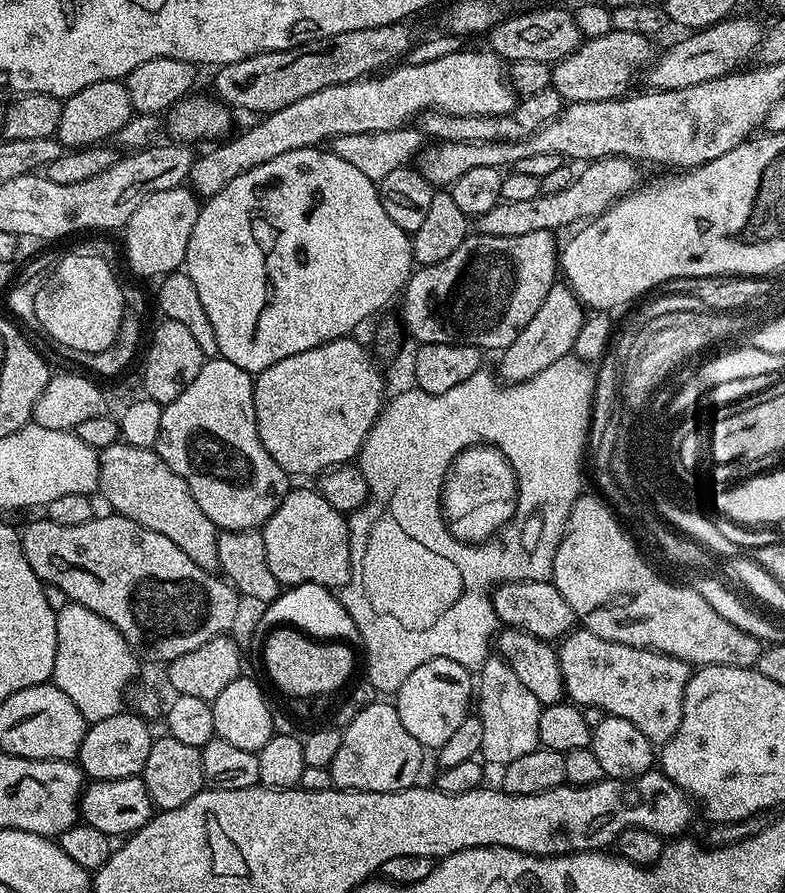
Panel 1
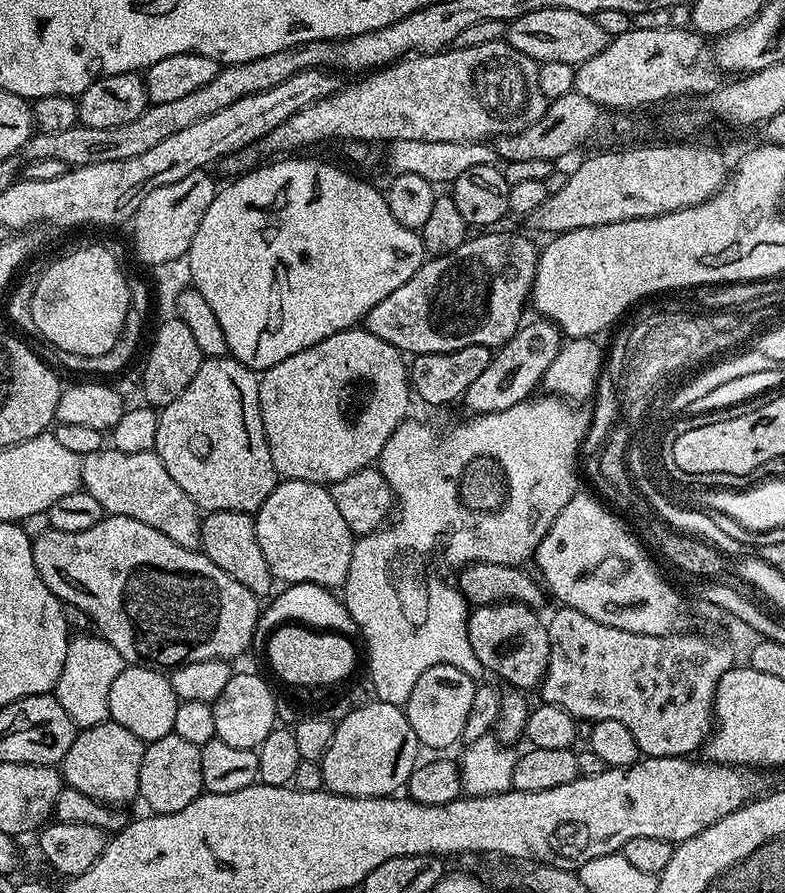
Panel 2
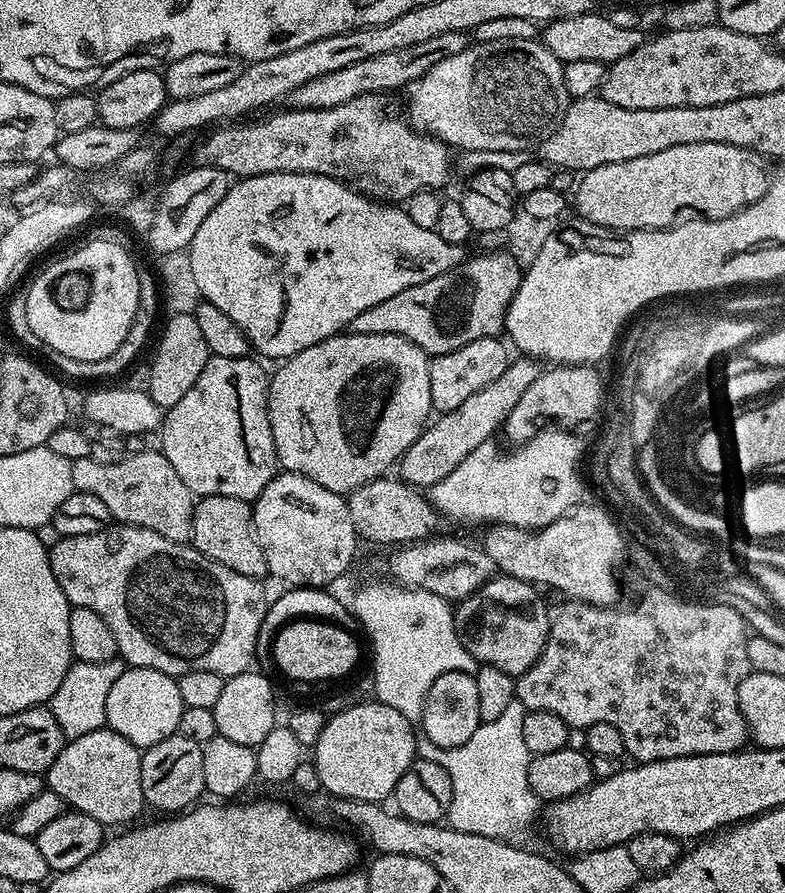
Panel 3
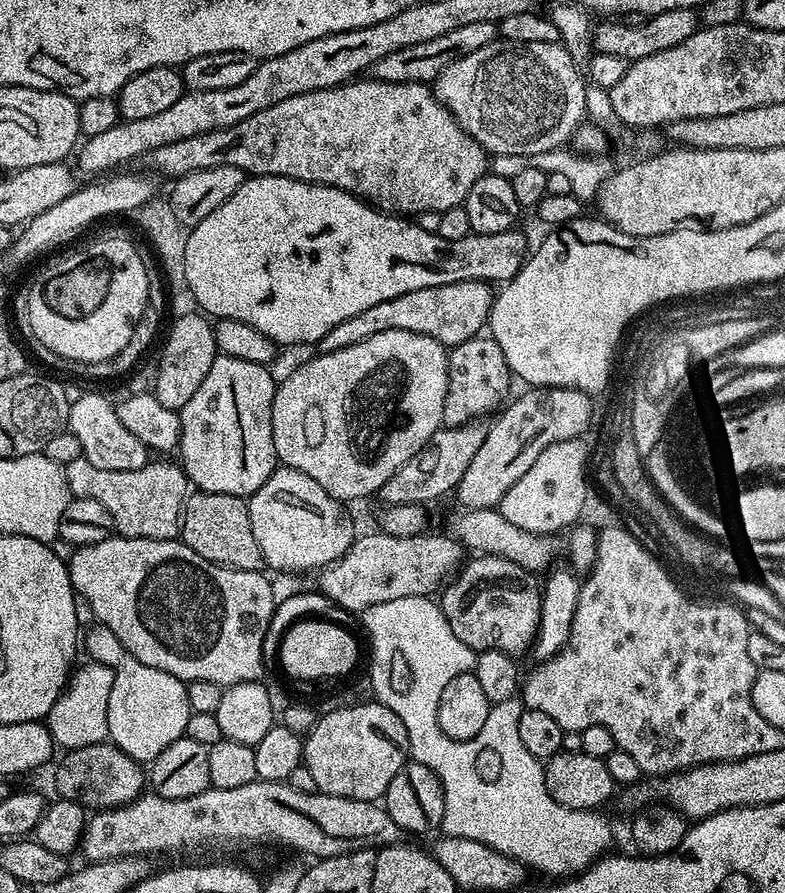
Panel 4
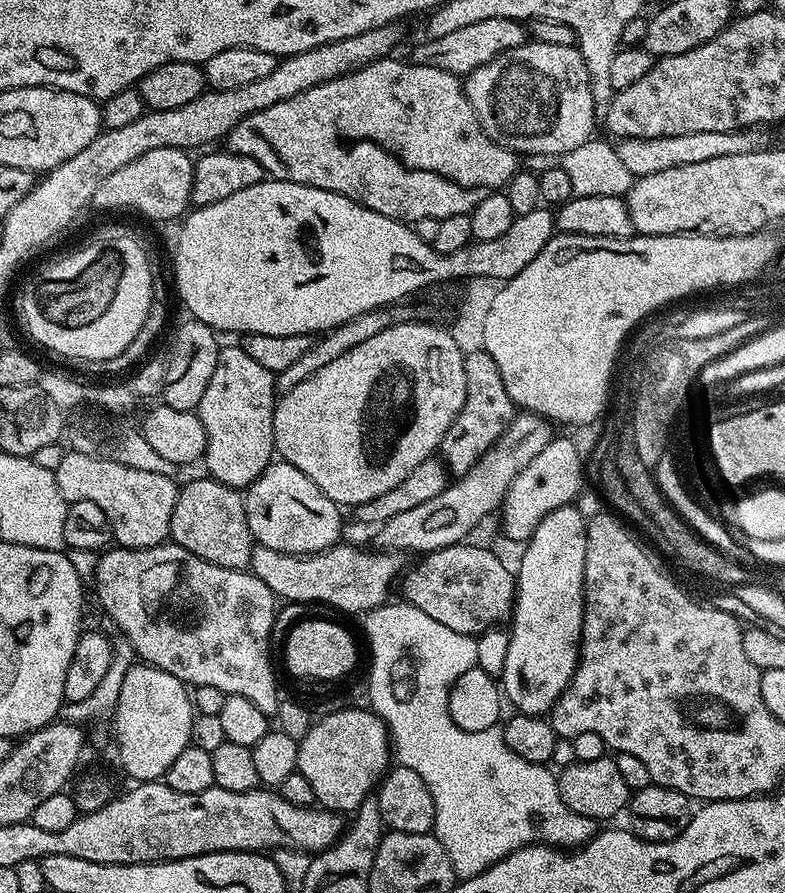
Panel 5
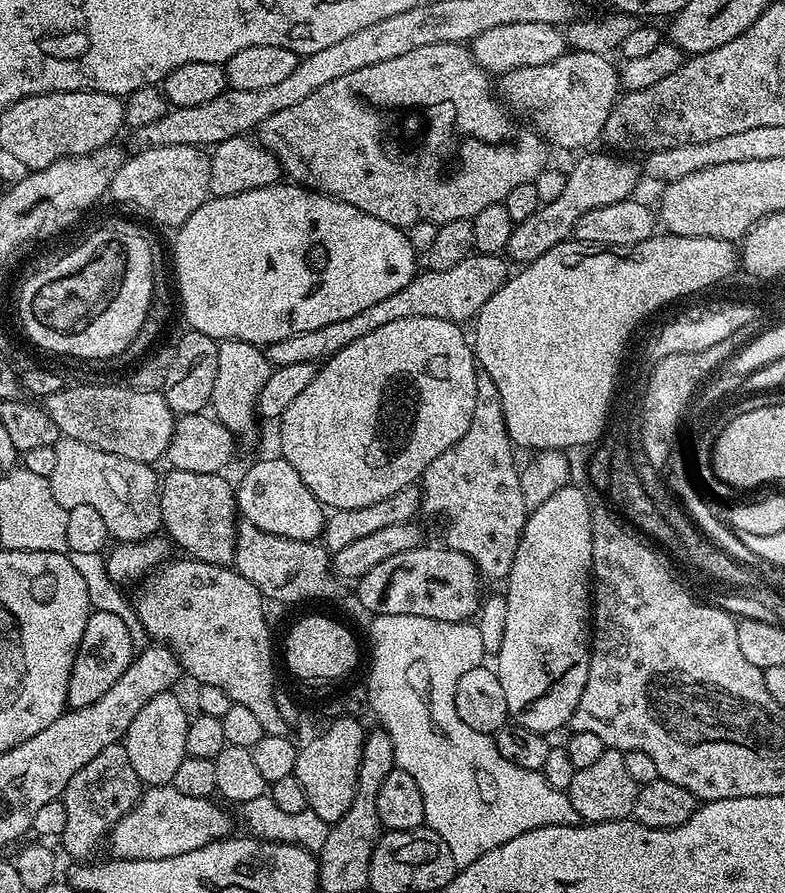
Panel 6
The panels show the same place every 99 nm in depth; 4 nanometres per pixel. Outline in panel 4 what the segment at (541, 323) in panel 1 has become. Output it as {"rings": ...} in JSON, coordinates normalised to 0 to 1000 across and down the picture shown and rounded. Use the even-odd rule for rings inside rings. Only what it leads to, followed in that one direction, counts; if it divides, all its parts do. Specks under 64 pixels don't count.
{"rings":[[[603,473],[591,475],[586,479],[562,478],[559,484],[554,484],[507,526],[502,526],[502,535],[490,540],[487,548],[488,563],[496,564],[539,564],[549,566],[549,560],[561,560],[566,554],[580,552],[581,546],[589,540],[589,531],[594,531],[594,522],[604,517],[604,508],[609,508],[609,499],[622,485],[620,478],[615,474]]]}

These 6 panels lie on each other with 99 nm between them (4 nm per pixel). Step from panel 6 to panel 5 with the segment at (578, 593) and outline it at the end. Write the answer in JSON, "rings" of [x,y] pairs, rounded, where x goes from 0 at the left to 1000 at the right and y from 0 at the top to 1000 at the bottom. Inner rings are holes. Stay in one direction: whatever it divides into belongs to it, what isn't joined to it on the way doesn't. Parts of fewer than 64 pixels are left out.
{"rings":[[[722,564],[711,571],[706,571],[701,576],[696,576],[696,580],[690,580],[690,585],[685,585],[685,589],[680,594],[680,598],[666,610],[668,619],[662,623],[662,641],[656,642],[657,646],[657,675],[650,691],[650,728],[645,728],[645,746],[639,754],[639,775],[647,784],[654,788],[654,794],[665,800],[675,800],[676,802],[693,802],[702,798],[704,791],[711,786],[711,782],[721,773],[721,768],[731,759],[734,747],[739,740],[739,711],[741,710],[741,697],[744,695],[744,639],[746,638],[746,594],[749,585],[745,574],[739,574],[734,567]]]}

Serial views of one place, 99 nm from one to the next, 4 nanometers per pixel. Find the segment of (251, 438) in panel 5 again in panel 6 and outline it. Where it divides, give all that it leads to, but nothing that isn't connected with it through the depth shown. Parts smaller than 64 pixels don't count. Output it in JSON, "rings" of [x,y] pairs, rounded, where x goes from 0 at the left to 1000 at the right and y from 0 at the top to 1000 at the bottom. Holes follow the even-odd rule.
{"rings":[[[283,381],[279,387],[278,423],[273,423],[269,460],[296,483],[297,488],[321,488],[329,476],[326,451],[344,415],[340,398],[327,386],[307,381]]]}

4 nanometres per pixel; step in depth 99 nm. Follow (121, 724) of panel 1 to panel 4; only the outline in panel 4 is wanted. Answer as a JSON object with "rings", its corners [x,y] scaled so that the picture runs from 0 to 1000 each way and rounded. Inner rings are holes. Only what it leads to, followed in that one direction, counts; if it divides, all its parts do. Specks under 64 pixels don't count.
{"rings":[[[139,830],[90,839],[73,860],[69,876],[78,895],[98,896],[118,906],[150,905],[173,896],[186,880],[186,867],[175,851]]]}

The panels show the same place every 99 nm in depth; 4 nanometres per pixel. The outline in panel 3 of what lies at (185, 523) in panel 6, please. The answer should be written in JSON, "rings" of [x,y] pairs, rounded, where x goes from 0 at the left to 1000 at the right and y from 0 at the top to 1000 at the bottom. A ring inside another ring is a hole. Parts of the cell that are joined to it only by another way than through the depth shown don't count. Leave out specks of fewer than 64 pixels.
{"rings":[[[287,555],[254,557],[245,571],[242,608],[262,625],[298,638],[298,643],[308,643],[329,651],[335,651],[341,645],[339,620],[334,620],[334,611],[329,611],[321,588],[321,564],[315,560]]]}

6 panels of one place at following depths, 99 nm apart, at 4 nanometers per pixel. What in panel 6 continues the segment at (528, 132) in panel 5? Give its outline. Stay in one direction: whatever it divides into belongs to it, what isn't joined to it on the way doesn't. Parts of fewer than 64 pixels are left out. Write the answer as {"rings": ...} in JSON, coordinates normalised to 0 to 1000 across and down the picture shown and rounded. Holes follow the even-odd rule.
{"rings":[[[724,56],[718,62],[706,65],[706,69],[696,69],[696,74],[665,74],[641,82],[636,86],[637,94],[634,90],[634,108],[659,131],[669,130],[662,132],[687,148],[704,167],[748,167],[754,163],[748,161],[766,156],[772,132],[777,132],[777,123],[785,118],[787,104],[791,102],[787,76],[780,69],[773,63]]]}

